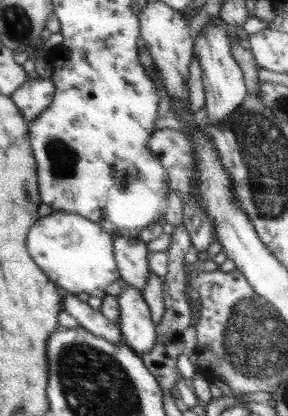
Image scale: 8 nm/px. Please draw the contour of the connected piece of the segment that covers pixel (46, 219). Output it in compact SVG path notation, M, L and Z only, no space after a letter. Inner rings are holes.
M53 211L40 218L40 225L28 233L27 249L32 249L36 265L40 265L56 285L76 295L83 292L90 297L102 298L108 285L118 279L114 239L110 239L110 232L80 214Z

